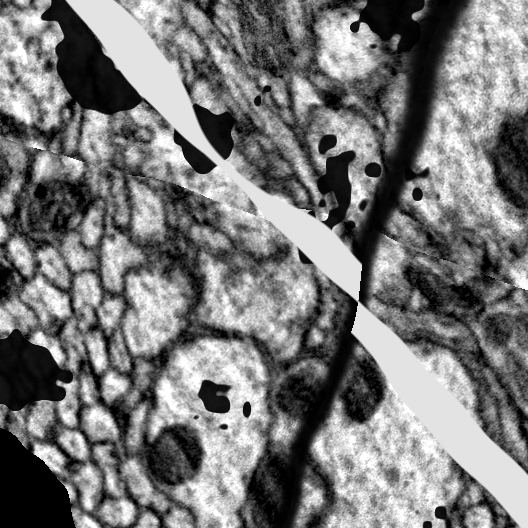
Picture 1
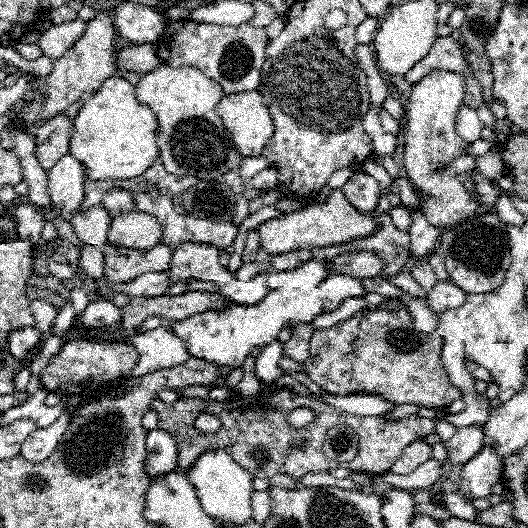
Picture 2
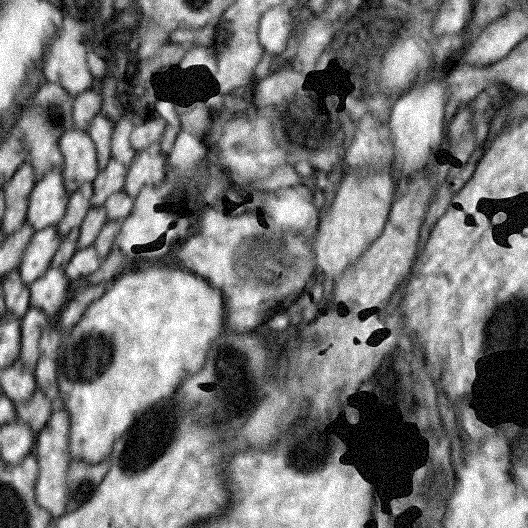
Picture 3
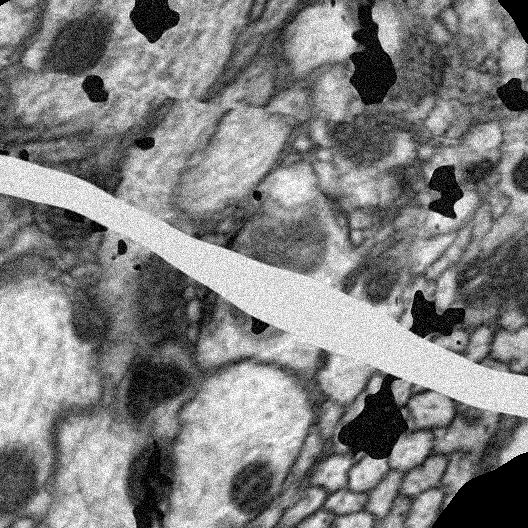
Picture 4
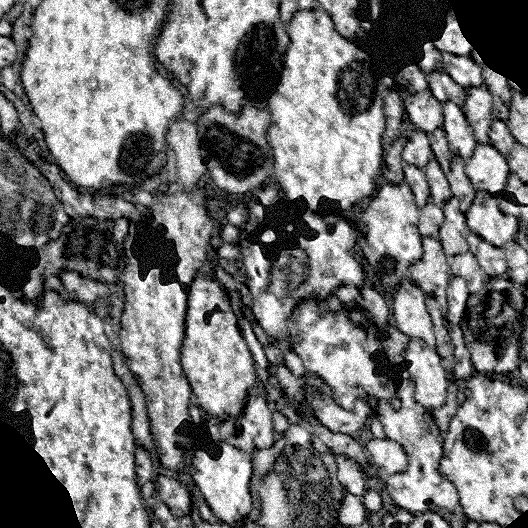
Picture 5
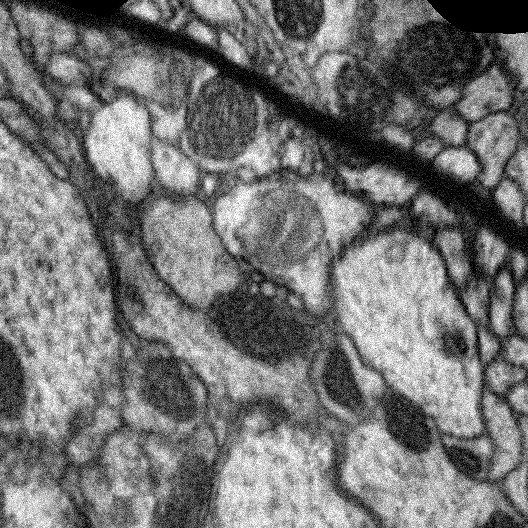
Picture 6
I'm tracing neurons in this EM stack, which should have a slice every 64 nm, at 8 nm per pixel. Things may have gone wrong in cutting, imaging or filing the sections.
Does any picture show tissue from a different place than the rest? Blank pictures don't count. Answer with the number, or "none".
2

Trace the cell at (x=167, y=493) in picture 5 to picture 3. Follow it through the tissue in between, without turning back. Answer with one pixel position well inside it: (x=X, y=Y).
(x=462, y=124)

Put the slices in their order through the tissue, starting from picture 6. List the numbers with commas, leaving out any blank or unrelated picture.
6, 4, 3, 5, 1

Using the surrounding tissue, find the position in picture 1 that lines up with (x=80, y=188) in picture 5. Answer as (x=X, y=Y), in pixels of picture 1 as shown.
(x=451, y=351)

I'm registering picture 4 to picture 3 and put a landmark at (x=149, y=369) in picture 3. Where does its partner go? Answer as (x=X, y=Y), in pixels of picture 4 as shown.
(x=208, y=451)

